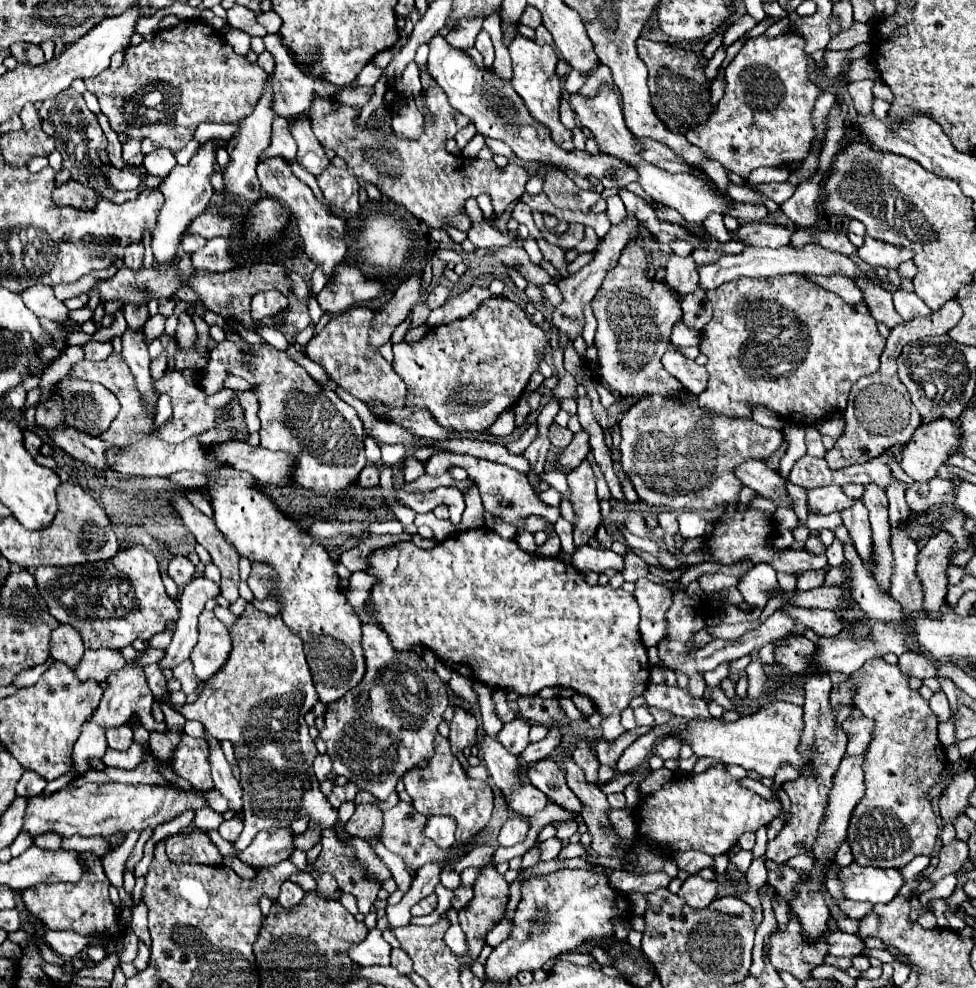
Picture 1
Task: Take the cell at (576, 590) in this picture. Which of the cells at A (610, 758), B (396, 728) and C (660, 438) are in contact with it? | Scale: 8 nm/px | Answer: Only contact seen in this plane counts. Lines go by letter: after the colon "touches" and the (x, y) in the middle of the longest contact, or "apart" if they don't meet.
A: touches (613, 740)
B: touches (389, 637)
C: apart

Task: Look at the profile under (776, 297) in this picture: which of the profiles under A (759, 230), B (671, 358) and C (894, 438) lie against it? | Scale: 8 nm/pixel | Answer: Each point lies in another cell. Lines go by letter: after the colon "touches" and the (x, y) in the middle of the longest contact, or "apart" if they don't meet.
A: apart
B: touches (707, 381)
C: touches (866, 375)

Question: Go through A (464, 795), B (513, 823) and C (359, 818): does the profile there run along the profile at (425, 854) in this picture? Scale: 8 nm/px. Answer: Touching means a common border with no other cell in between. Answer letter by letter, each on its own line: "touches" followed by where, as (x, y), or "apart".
A: touches (418, 811)
B: apart
C: touches (380, 827)

